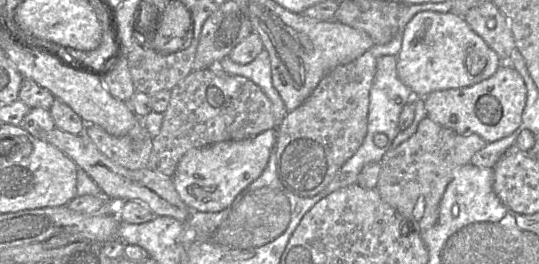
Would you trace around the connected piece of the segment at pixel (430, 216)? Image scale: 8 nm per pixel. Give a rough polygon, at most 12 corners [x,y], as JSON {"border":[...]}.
{"border":[[425,118],[375,189],[422,233],[454,170],[486,143]]}

